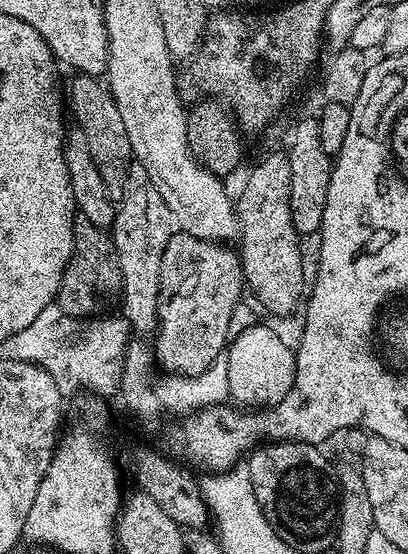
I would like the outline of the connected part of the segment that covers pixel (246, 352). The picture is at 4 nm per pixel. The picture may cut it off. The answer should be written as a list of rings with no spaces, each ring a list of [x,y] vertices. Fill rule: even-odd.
[[[256,325],[245,329],[241,337],[230,340],[226,351],[229,355],[230,398],[236,404],[247,409],[270,409],[293,389],[295,353],[292,344],[287,344],[273,328]]]

